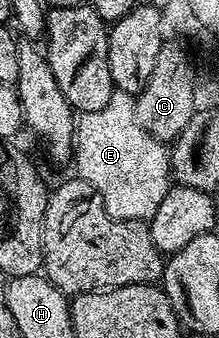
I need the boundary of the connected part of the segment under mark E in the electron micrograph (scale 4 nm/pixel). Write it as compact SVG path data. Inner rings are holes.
M120 89L112 92L109 102L102 110L88 111L79 115L72 160L74 165L76 164L77 177L94 186L103 200L104 209L115 220L151 221L172 186L169 147L156 136L150 135L137 122L135 97Z

